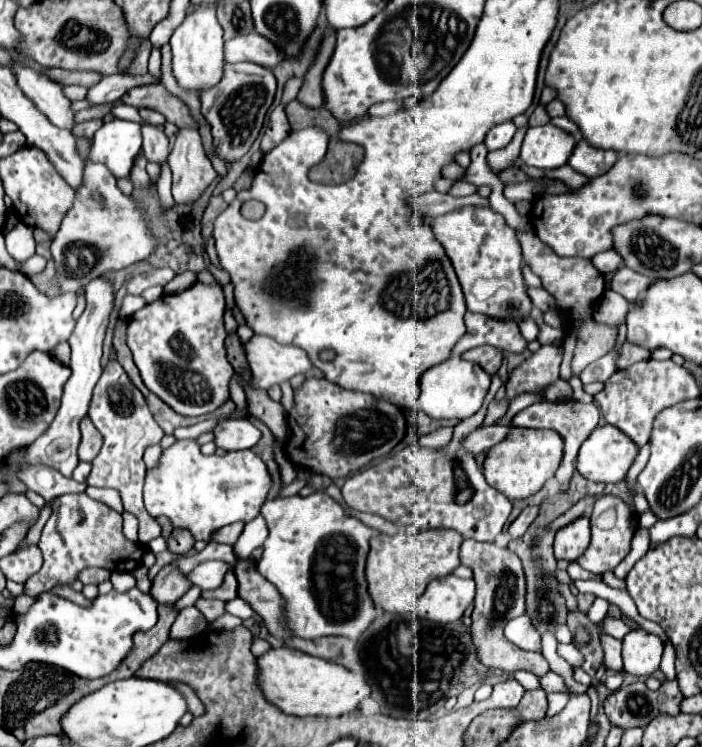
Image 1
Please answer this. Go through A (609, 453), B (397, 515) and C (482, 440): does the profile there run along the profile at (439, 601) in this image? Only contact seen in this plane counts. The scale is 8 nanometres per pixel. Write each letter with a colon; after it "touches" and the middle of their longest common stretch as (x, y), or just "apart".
A: apart
B: apart
C: apart

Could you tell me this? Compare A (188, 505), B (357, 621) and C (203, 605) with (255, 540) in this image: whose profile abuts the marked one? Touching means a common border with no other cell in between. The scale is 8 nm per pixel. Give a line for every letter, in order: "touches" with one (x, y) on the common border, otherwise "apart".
A: touches (253, 518)
B: touches (266, 526)
C: apart

